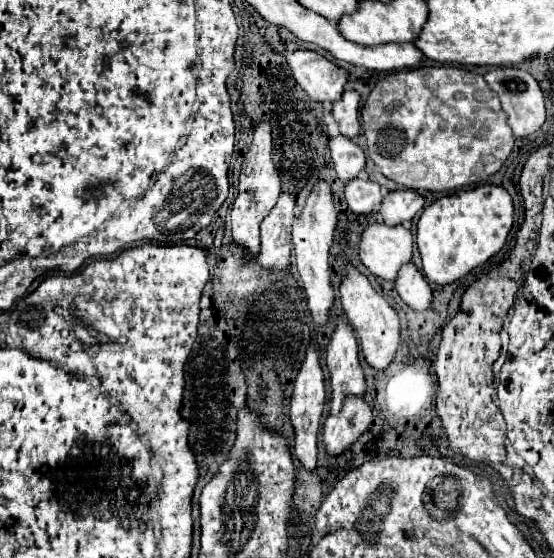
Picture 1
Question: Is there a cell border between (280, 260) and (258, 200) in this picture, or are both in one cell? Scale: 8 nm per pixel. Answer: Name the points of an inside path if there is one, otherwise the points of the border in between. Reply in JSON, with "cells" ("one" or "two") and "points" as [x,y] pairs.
{"cells":"two","points":[[258,256],[261,248],[260,224],[276,205],[281,191]]}

